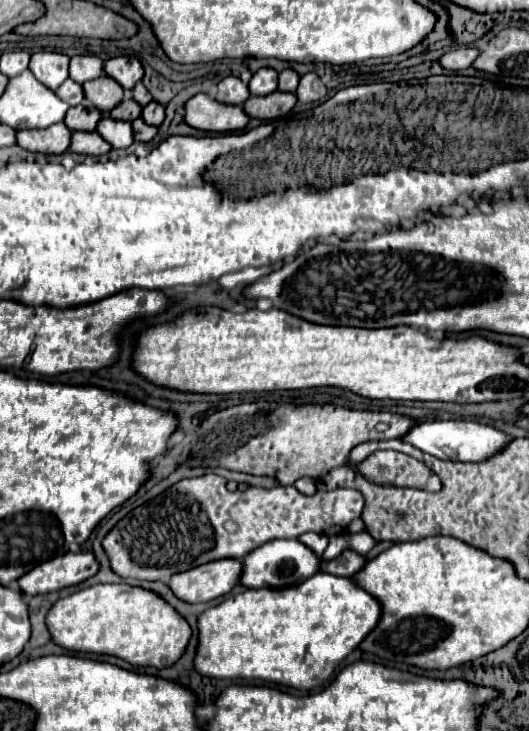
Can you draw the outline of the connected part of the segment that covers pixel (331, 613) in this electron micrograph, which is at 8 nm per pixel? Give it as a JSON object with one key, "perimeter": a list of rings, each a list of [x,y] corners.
{"perimeter":[[[317,572],[305,582],[289,588],[245,590],[199,616],[195,668],[203,676],[213,678],[261,678],[297,690],[313,690],[331,680],[335,668],[377,628],[381,614],[381,602],[365,592],[353,578],[341,578],[327,572]]]}

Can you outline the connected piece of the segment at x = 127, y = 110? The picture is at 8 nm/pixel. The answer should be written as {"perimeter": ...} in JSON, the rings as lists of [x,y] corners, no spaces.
{"perimeter":[[[127,96],[125,100],[121,100],[109,114],[111,114],[111,118],[115,118],[115,120],[135,120],[135,118],[139,118],[141,116],[141,104],[139,102],[135,102],[131,96]]]}

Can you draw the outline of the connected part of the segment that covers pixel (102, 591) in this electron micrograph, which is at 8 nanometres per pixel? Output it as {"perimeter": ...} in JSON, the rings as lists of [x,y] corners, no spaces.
{"perimeter":[[[97,584],[57,600],[47,614],[47,628],[63,648],[113,654],[135,666],[155,668],[175,664],[191,640],[189,622],[161,594],[129,584]]]}

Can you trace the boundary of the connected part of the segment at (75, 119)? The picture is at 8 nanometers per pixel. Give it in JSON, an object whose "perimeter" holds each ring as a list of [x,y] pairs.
{"perimeter":[[[83,102],[83,104],[73,106],[69,110],[69,114],[65,116],[65,124],[69,126],[69,130],[87,130],[87,132],[93,132],[101,118],[103,118],[101,110],[97,110],[95,106]]]}

